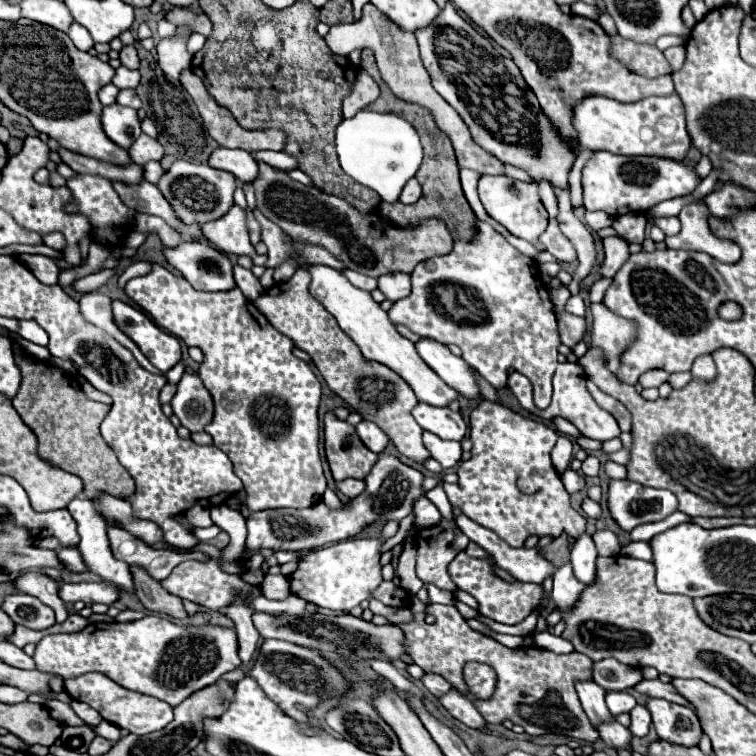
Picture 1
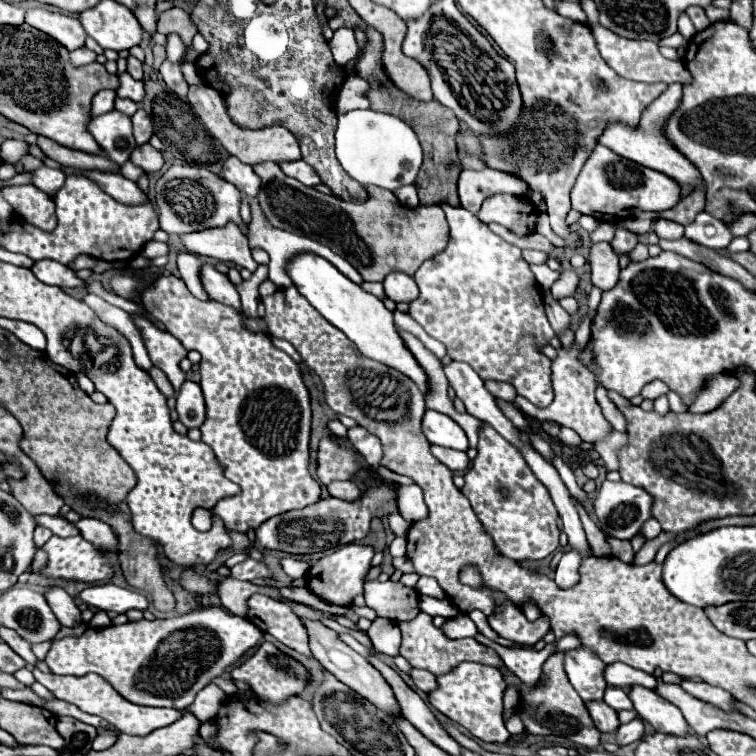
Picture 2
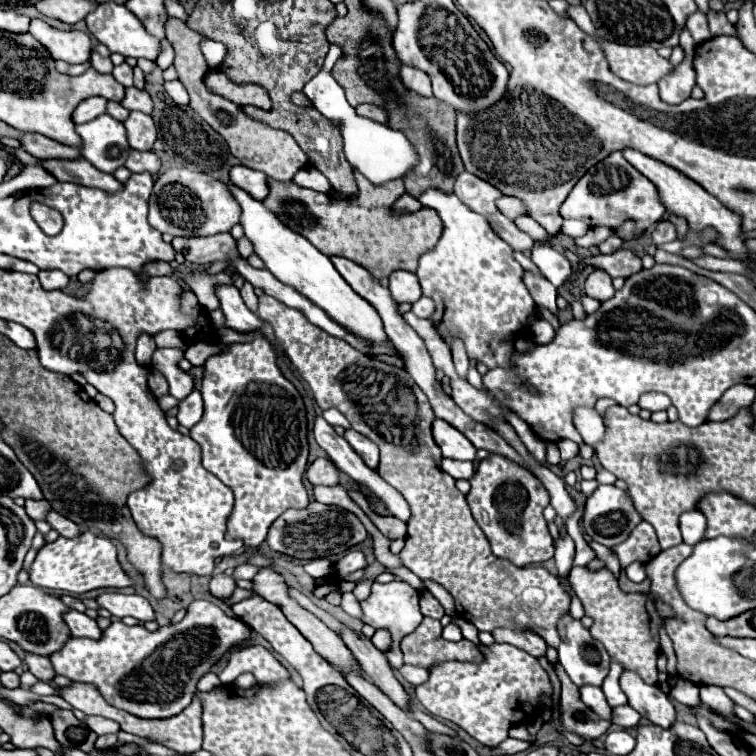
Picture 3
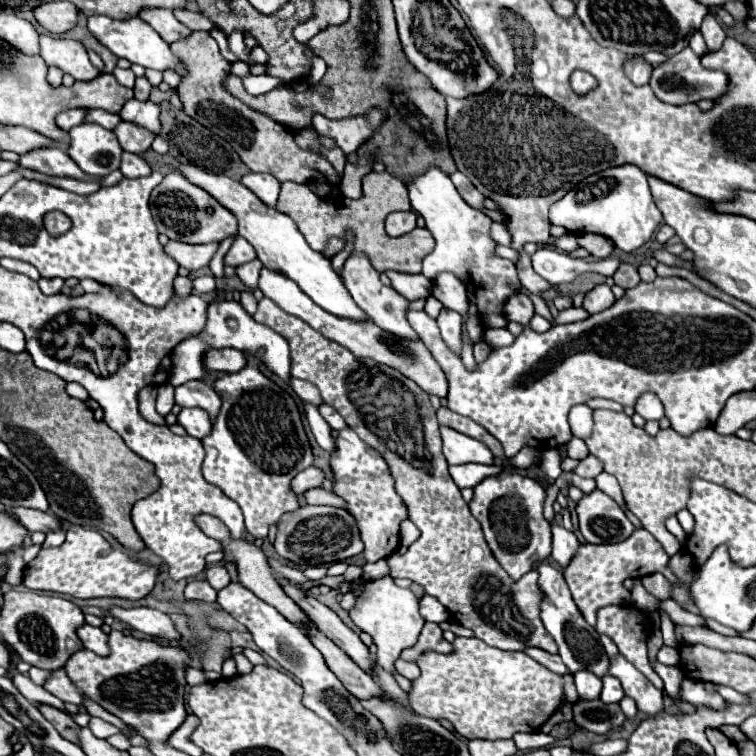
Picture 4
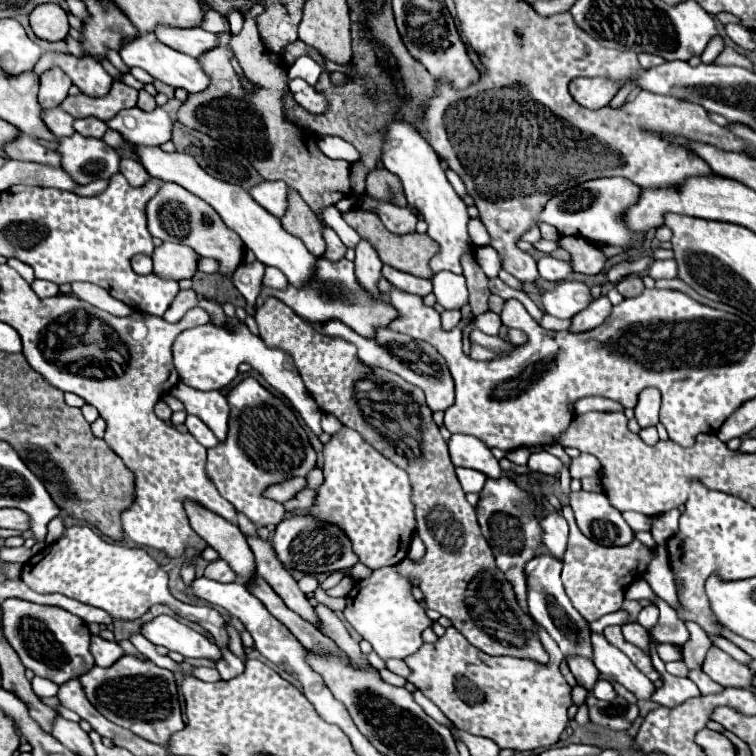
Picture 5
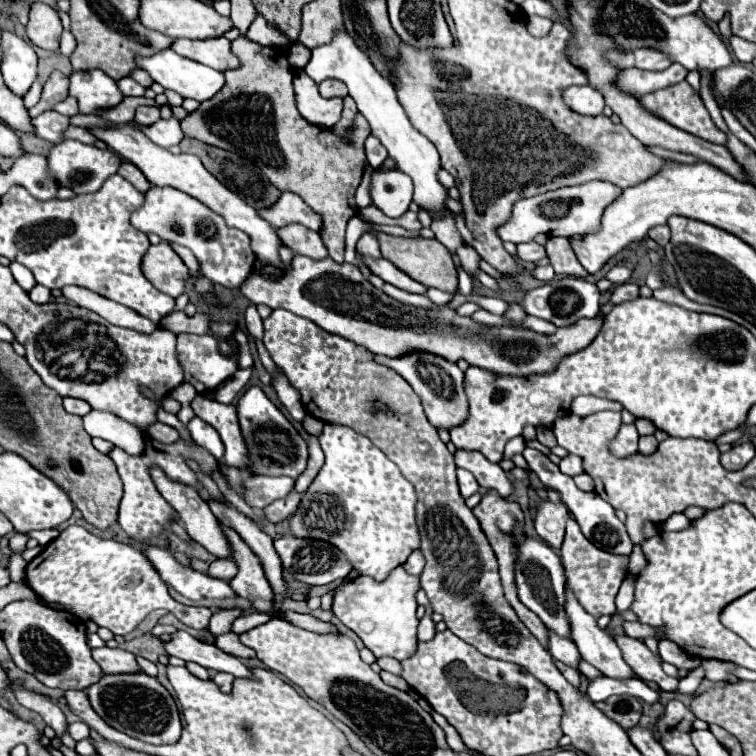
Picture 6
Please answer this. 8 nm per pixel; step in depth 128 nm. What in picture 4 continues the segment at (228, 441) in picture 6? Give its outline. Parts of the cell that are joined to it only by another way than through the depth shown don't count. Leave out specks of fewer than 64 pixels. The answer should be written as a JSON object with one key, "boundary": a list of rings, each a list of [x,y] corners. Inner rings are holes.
{"boundary":[[[190,380],[182,386],[176,386],[176,404],[200,406],[210,414],[210,420],[214,420],[220,410],[220,396],[212,390],[212,386],[198,380]]]}

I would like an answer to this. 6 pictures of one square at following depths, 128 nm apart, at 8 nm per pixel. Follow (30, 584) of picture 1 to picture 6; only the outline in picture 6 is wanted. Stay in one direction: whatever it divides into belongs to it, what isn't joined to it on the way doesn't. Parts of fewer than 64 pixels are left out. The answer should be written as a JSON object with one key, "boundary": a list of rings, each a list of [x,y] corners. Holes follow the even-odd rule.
{"boundary":[[[94,648],[92,650],[94,660],[100,664],[104,674],[120,674],[120,672],[138,672],[138,664],[132,652],[120,650],[120,648]]]}

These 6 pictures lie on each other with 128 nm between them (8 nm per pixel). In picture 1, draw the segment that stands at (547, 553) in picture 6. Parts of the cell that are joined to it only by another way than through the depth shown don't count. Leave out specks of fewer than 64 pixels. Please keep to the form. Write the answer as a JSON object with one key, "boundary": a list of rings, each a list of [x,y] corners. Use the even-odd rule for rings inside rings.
{"boundary":[[[578,682],[576,692],[578,692],[582,708],[584,708],[586,716],[590,718],[590,722],[594,724],[594,728],[598,728],[600,724],[604,724],[608,720],[614,720],[614,716],[608,712],[608,706],[604,702],[606,690],[600,688],[596,682]]]}

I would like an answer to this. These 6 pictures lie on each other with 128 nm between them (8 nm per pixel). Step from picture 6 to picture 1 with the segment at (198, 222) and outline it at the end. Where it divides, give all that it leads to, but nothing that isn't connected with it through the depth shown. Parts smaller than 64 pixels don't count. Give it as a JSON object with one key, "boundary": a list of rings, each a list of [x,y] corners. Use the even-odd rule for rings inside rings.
{"boundary":[[[176,160],[170,166],[170,170],[160,178],[158,188],[164,194],[164,198],[172,204],[178,218],[182,218],[186,224],[192,224],[192,222],[204,224],[204,222],[224,216],[230,210],[230,206],[234,204],[232,194],[236,188],[236,180],[232,180],[228,172],[214,170],[208,164]],[[247,209],[247,224],[248,224],[250,241],[252,245],[255,246],[256,244],[258,244],[258,242],[261,241],[261,236],[260,236],[261,228],[257,220],[254,218],[254,215],[249,209]]]}

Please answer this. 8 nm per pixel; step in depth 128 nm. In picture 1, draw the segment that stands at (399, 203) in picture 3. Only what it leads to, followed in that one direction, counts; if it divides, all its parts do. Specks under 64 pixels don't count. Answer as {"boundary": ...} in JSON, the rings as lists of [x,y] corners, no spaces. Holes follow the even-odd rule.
{"boundary":[[[408,180],[408,184],[402,188],[402,194],[400,194],[400,202],[402,204],[414,204],[418,198],[420,198],[420,184],[418,180]]]}

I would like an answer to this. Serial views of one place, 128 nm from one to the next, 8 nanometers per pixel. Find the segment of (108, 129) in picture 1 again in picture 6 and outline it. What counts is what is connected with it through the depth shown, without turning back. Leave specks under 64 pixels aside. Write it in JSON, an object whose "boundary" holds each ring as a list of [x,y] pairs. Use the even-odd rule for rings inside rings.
{"boundary":[[[64,140],[64,142],[56,144],[48,156],[48,168],[50,168],[52,176],[58,180],[60,186],[72,188],[76,194],[96,192],[106,182],[106,178],[116,174],[120,162],[122,162],[122,158],[116,152],[80,144],[78,140]]]}

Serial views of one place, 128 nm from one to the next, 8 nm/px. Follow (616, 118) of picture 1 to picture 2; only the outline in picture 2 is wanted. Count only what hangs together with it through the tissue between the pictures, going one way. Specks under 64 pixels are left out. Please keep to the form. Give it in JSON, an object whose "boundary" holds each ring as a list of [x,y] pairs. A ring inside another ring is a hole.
{"boundary":[[[670,84],[668,90],[664,94],[660,94],[648,108],[646,112],[642,112],[640,124],[638,126],[628,126],[628,124],[620,124],[620,122],[608,122],[602,136],[598,138],[598,144],[604,144],[606,148],[610,148],[612,152],[616,152],[622,158],[628,158],[632,162],[638,162],[642,166],[648,166],[652,170],[664,172],[670,178],[674,178],[680,186],[700,186],[702,178],[698,168],[668,140],[668,136],[664,134],[668,116],[672,116],[672,112],[680,106],[682,100],[682,84]]]}

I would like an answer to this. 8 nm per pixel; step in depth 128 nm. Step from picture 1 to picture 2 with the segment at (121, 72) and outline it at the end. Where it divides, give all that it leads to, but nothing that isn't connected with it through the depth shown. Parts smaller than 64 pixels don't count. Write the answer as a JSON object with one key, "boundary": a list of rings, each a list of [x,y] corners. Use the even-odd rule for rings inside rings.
{"boundary":[[[128,72],[118,74],[118,80],[120,80],[120,86],[118,86],[116,94],[120,98],[130,98],[134,102],[140,102],[144,98],[144,84],[138,82],[138,80],[134,80]]]}

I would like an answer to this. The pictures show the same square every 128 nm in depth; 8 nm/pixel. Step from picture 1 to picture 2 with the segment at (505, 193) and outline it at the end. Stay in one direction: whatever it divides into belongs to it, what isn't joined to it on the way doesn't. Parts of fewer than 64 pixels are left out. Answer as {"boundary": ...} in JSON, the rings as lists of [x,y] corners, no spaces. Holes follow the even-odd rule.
{"boundary":[[[492,194],[484,200],[478,214],[482,222],[498,222],[518,236],[530,236],[536,232],[538,212],[534,204],[516,194]]]}

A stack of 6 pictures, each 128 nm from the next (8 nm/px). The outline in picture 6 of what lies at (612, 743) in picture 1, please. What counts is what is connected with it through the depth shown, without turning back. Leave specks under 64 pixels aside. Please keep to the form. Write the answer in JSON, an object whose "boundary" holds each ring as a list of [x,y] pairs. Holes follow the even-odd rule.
{"boundary":[[[550,632],[548,650],[550,650],[550,654],[552,654],[556,660],[560,660],[560,662],[564,662],[564,664],[568,664],[568,666],[578,666],[580,660],[582,660],[576,644],[570,642],[570,640],[566,640],[566,638],[556,636],[554,632]]]}

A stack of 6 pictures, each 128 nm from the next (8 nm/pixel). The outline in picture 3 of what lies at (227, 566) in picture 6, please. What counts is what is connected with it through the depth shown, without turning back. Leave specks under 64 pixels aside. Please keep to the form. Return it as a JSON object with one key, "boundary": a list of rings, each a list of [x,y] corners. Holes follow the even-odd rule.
{"boundary":[[[218,574],[210,580],[210,592],[216,596],[216,598],[230,598],[232,592],[236,590],[236,580],[232,576],[226,576],[226,574]]]}

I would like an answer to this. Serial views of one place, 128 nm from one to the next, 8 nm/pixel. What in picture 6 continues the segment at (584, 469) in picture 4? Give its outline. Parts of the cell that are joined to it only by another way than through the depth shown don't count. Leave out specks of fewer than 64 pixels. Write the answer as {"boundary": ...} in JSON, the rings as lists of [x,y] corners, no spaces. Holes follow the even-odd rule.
{"boundary":[[[568,454],[566,458],[562,458],[562,462],[560,462],[560,470],[562,470],[564,474],[568,474],[568,476],[576,476],[576,474],[584,472],[584,466],[582,466],[580,456],[572,456],[572,454]]]}

